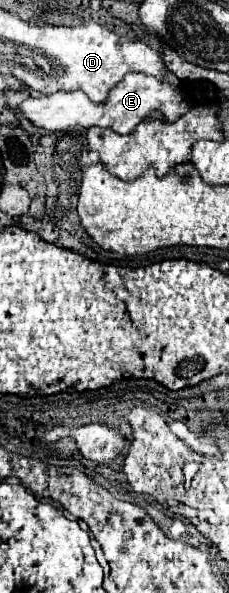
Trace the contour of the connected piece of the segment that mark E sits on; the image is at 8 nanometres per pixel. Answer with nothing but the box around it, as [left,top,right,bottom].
[19,72,189,134]

